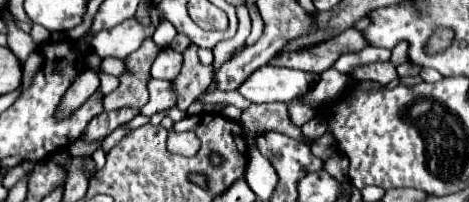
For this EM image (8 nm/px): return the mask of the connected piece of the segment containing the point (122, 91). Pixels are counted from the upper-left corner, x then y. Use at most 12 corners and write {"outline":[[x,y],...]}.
{"outline":[[144,39],[124,59],[120,85],[102,97],[104,111],[148,101],[150,67],[162,49]]}

